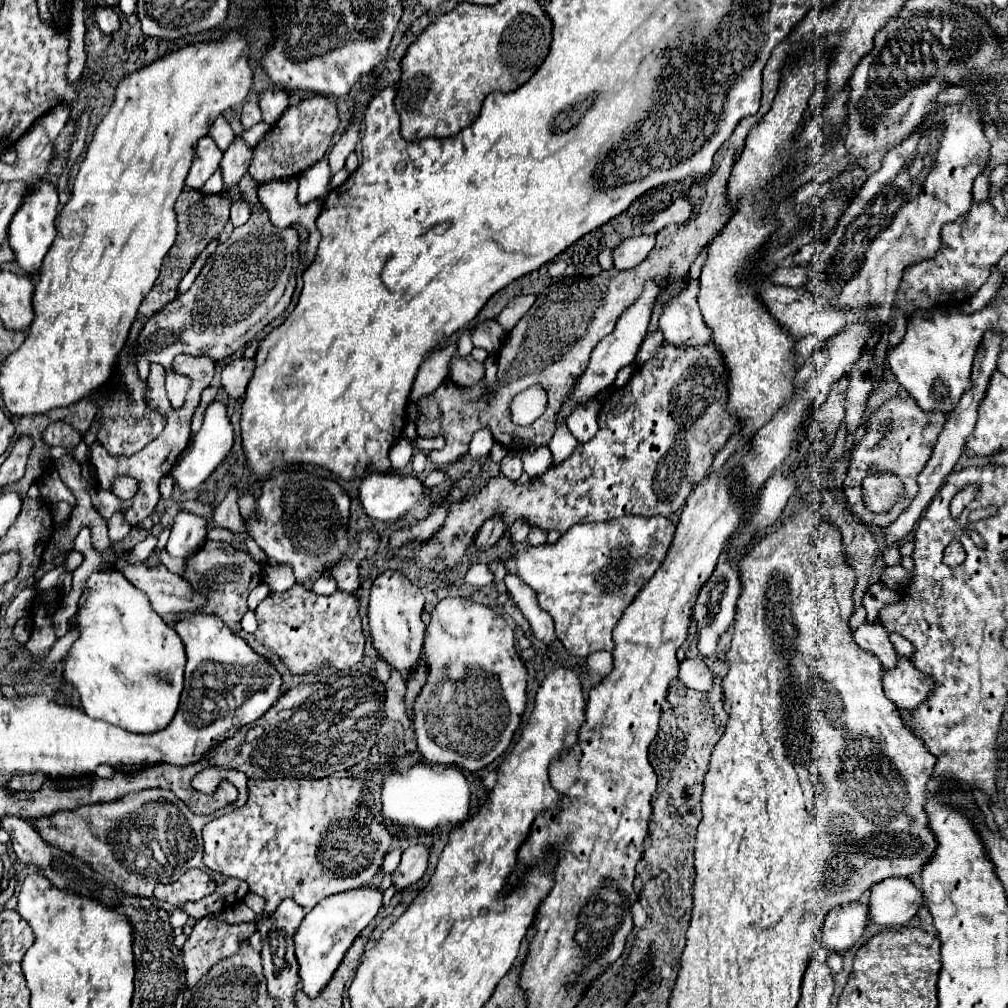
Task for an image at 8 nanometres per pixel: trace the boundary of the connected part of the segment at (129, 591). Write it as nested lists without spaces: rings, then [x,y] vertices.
[[[95,572],[87,578],[87,586],[79,598],[77,612],[71,618],[71,626],[79,632],[79,638],[63,658],[63,680],[79,692],[81,710],[89,718],[105,720],[135,734],[149,734],[165,728],[177,712],[183,690],[185,646],[179,634],[165,624],[157,612],[153,612],[149,598],[125,580],[121,572]]]

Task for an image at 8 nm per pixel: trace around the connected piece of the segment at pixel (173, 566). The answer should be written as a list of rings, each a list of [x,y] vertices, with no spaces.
[[[163,548],[161,550],[161,554],[159,554],[159,562],[163,562],[171,572],[175,572],[175,574],[183,574],[183,566],[185,566],[185,560],[183,558],[173,558],[173,556],[169,556],[167,554],[167,550]]]

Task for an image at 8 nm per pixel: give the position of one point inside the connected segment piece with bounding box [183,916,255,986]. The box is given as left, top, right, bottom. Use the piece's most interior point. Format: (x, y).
(212, 939)

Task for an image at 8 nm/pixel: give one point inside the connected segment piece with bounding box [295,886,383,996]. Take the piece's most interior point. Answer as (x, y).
(329, 929)

